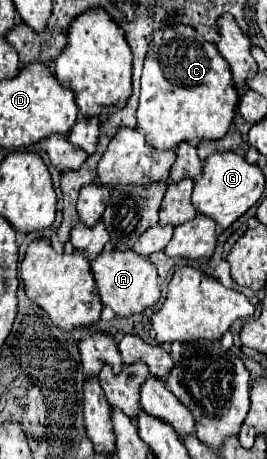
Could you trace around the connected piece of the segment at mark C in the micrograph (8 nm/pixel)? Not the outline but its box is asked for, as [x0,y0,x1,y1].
[138,25,238,149]

